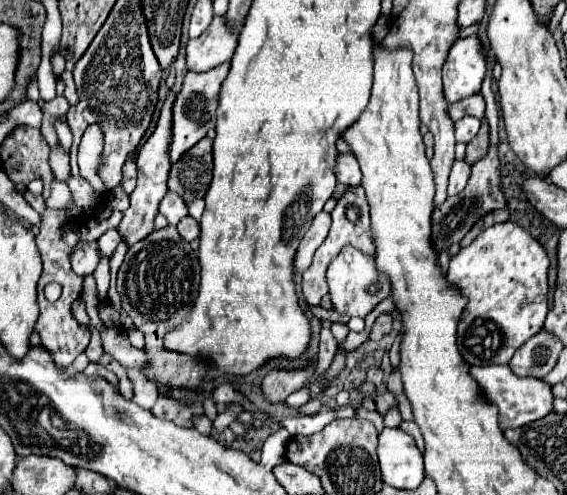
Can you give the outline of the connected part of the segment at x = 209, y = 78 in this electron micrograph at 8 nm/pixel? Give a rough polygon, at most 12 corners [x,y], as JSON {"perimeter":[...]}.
{"perimeter":[[229,63],[189,71],[173,103],[169,161],[213,127]]}

